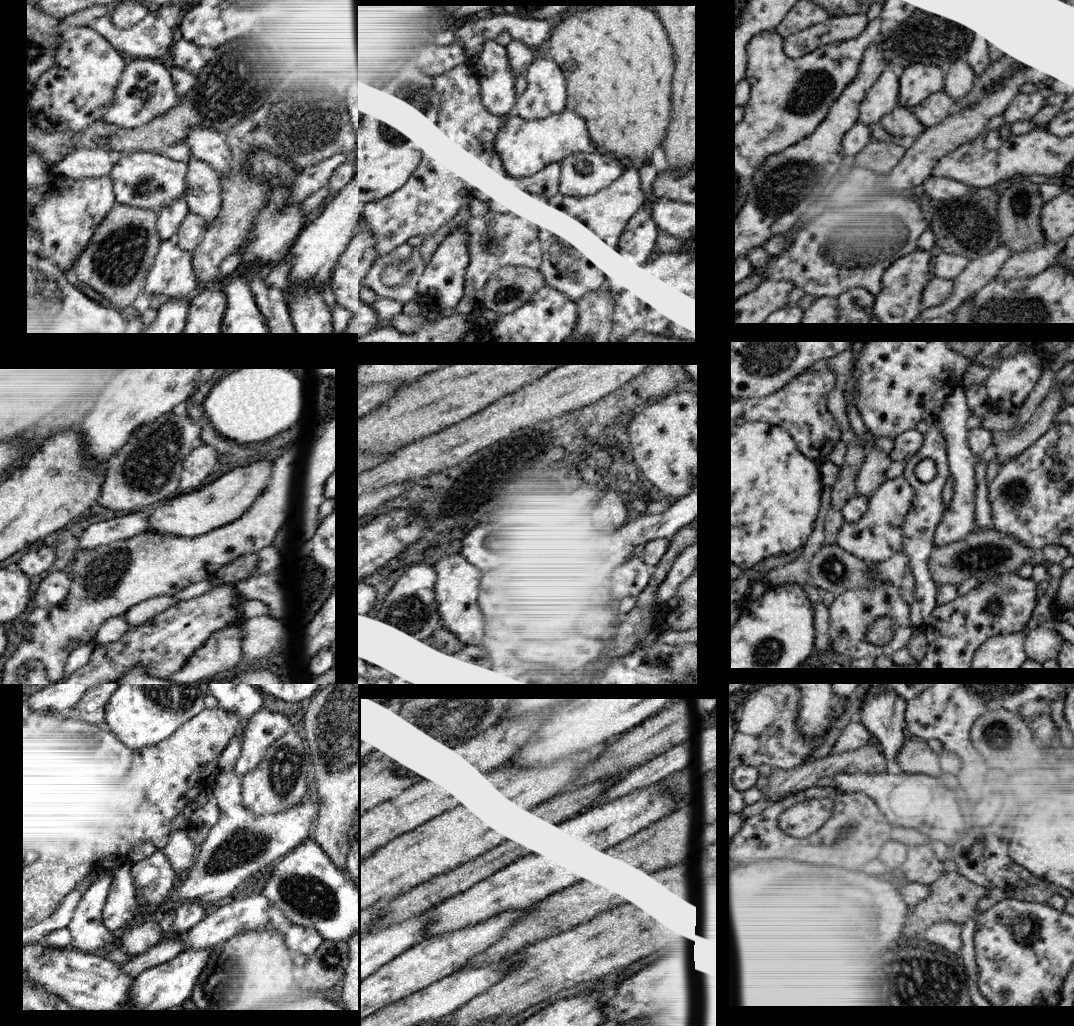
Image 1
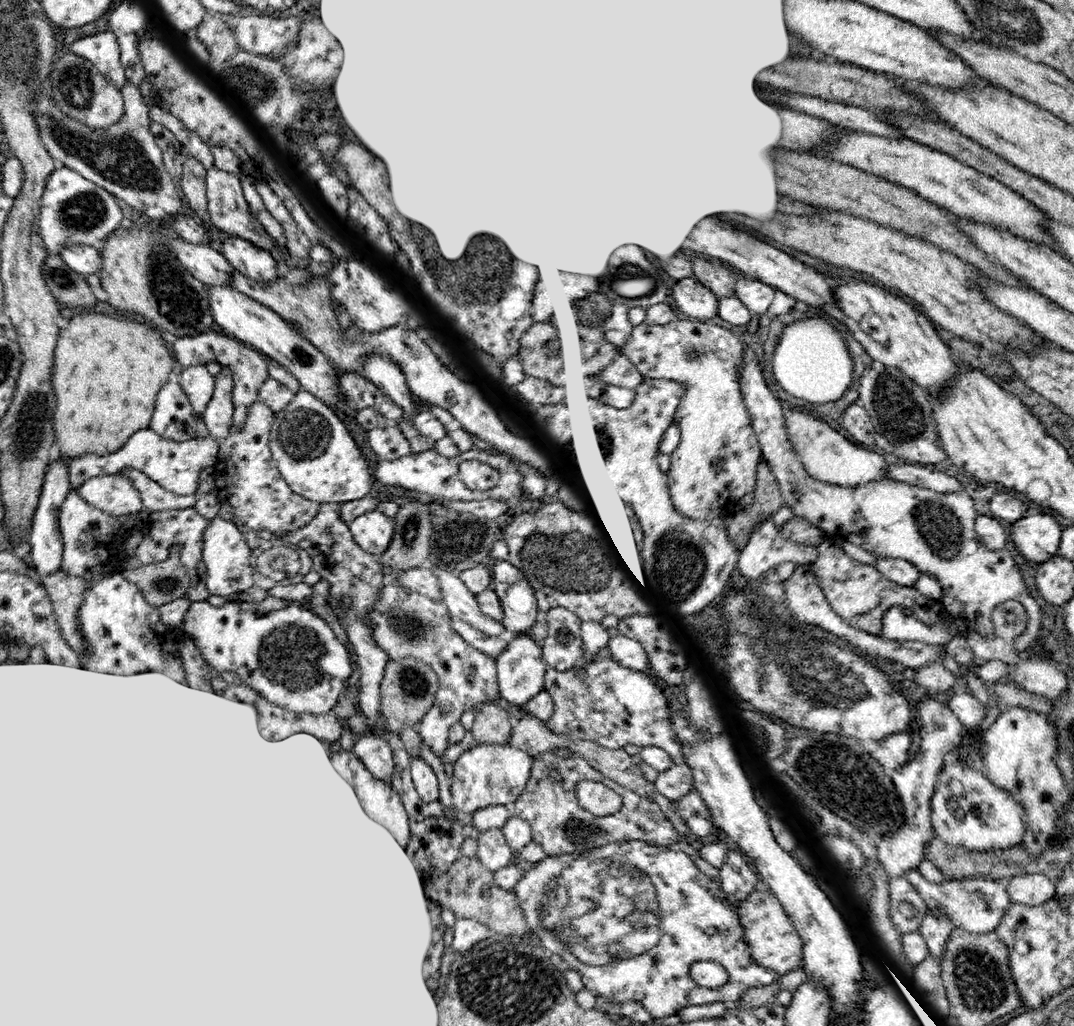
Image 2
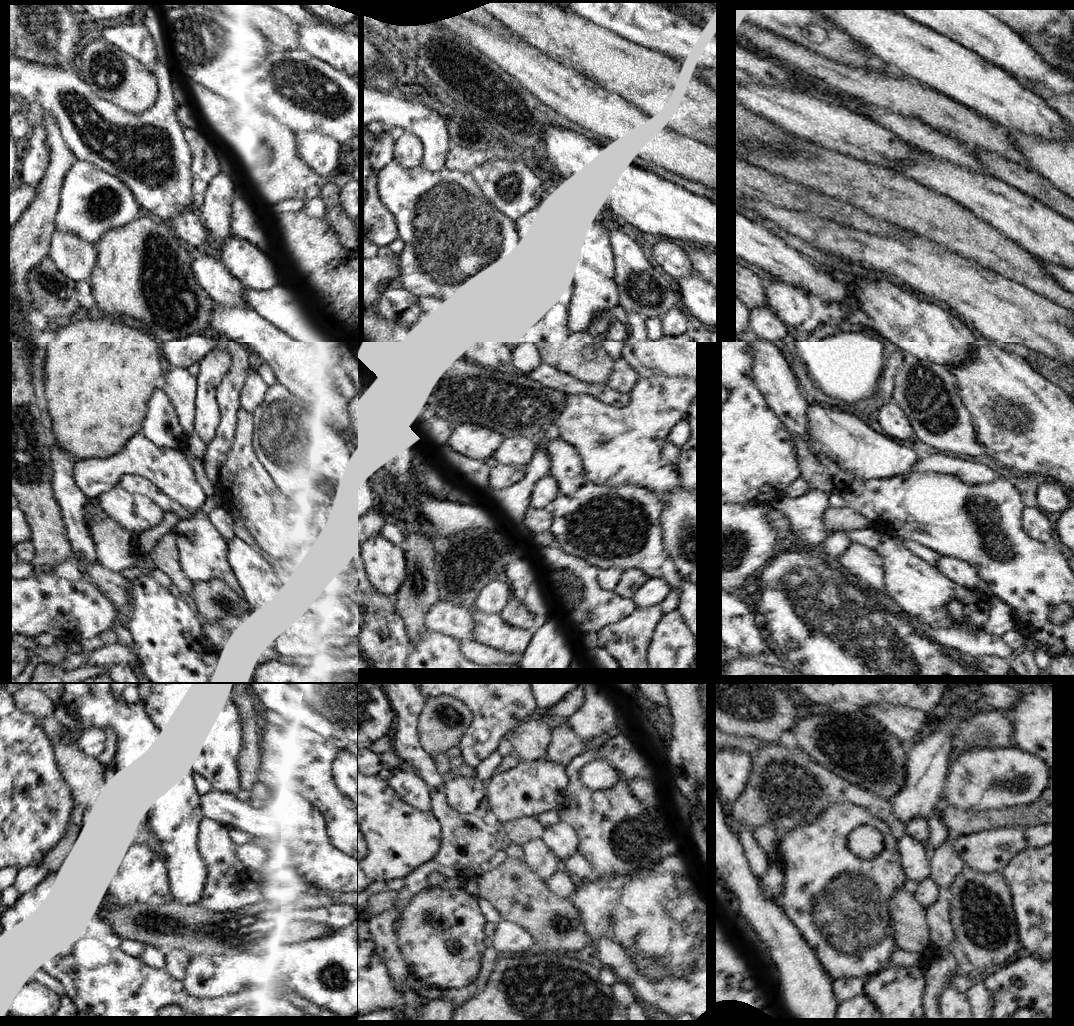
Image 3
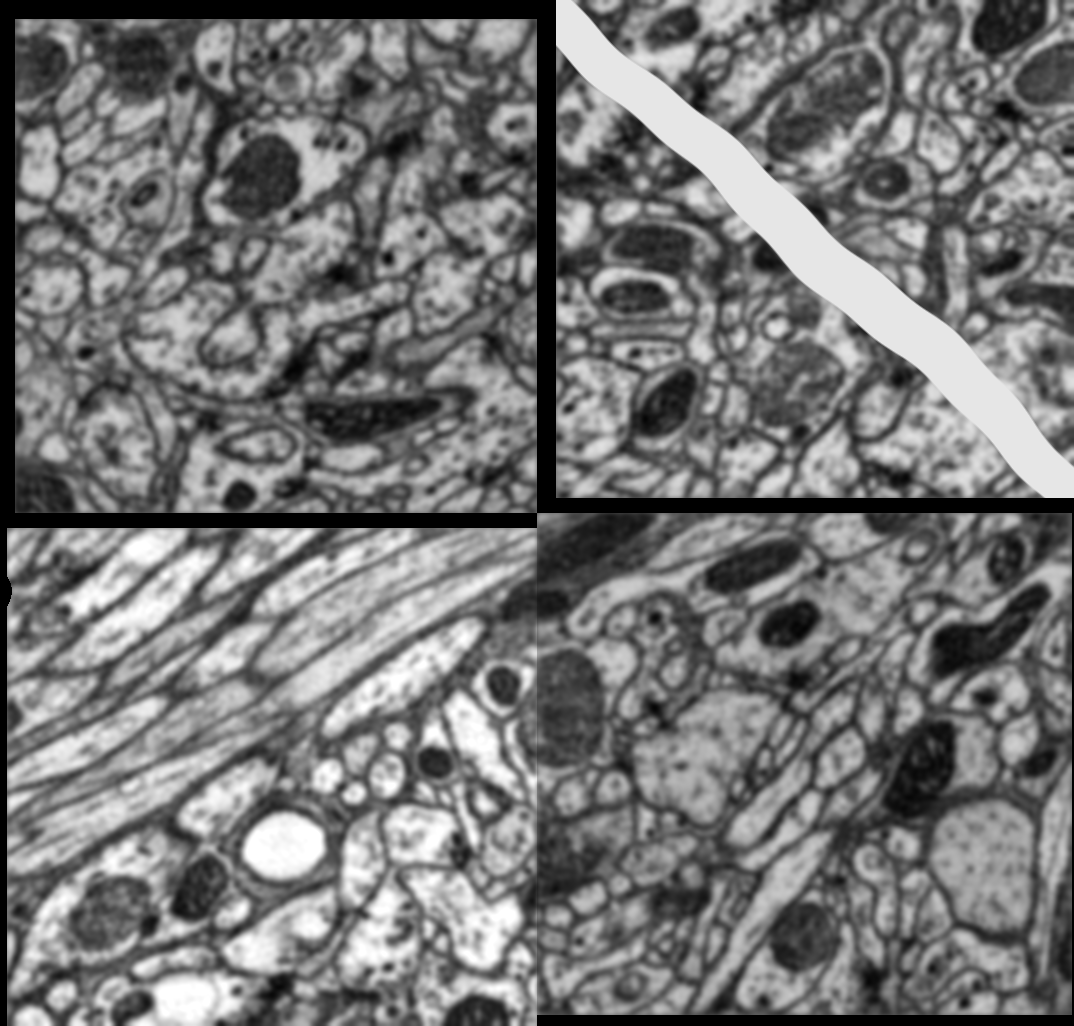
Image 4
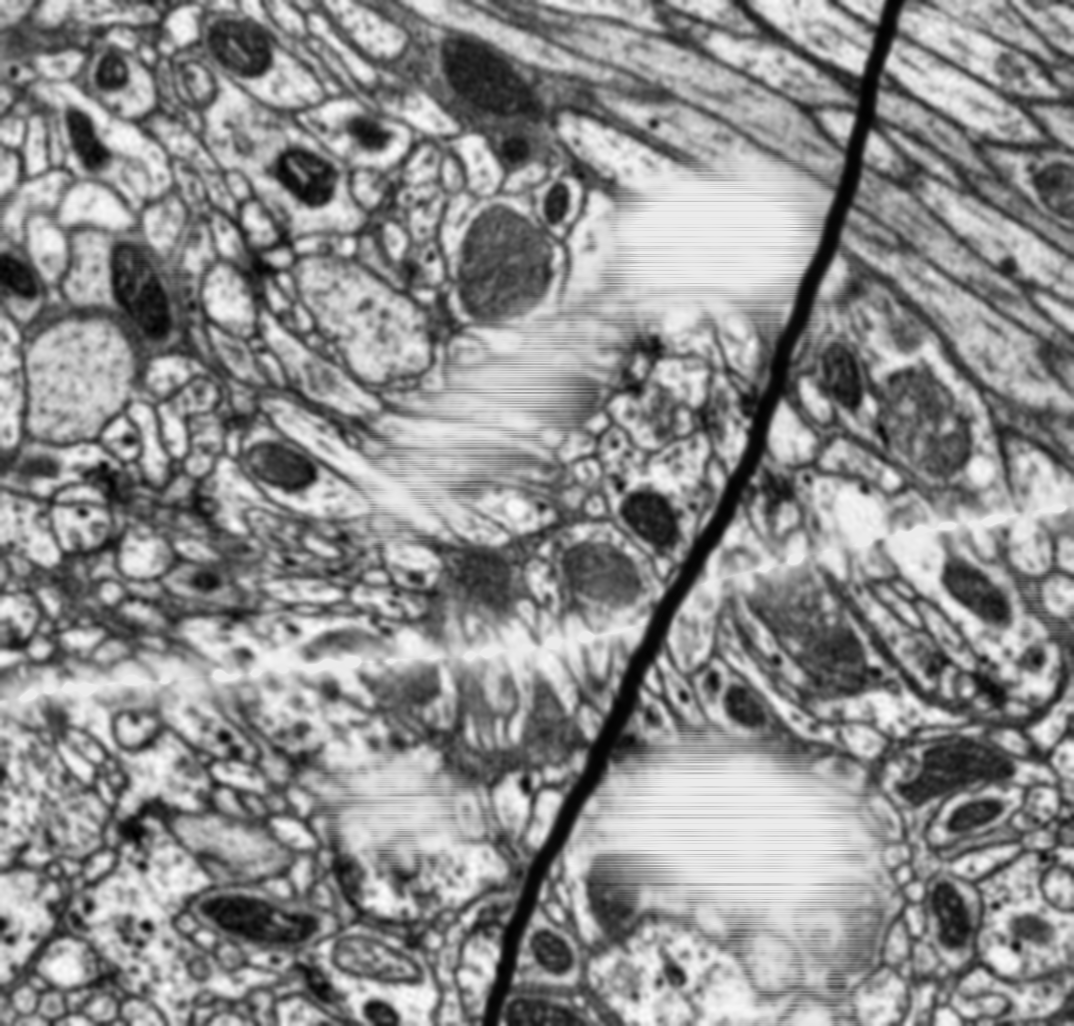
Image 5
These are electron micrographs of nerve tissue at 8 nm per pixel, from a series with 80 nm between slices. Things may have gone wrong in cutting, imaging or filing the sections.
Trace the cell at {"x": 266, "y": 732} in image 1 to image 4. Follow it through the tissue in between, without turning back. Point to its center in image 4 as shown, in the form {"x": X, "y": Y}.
{"x": 1002, "y": 520}

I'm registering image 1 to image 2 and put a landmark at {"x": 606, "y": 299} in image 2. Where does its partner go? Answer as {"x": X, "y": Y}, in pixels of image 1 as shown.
{"x": 428, "y": 634}

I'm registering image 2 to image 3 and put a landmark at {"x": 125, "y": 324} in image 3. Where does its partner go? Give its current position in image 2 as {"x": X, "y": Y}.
{"x": 136, "y": 311}

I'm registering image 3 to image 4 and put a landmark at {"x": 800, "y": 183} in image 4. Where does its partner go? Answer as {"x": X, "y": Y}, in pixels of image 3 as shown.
{"x": 846, "y": 699}

